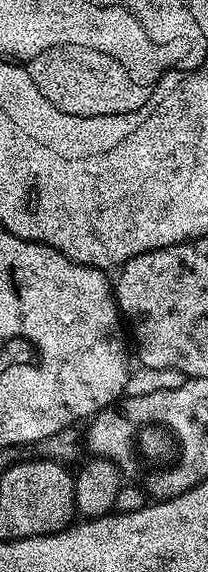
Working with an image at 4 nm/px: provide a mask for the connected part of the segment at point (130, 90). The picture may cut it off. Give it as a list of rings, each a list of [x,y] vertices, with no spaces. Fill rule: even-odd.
[[[49,46],[43,52],[19,58],[30,65],[33,84],[41,88],[41,96],[45,96],[45,100],[49,100],[49,104],[61,112],[73,116],[92,118],[128,114],[141,108],[153,90],[152,82],[135,80],[133,74],[121,74],[119,64],[113,64],[109,58],[77,46]]]

